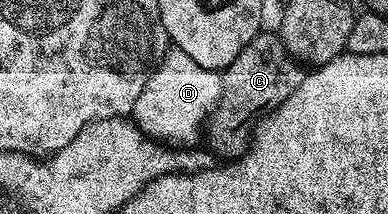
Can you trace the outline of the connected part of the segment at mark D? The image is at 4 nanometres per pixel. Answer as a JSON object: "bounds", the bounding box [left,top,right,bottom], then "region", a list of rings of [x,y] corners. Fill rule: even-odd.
{"bounds":[130,48,223,148],"region":[[[172,48],[165,54],[152,79],[142,88],[142,96],[134,100],[130,115],[148,138],[173,148],[192,148],[201,141],[206,123],[215,110],[222,92],[223,77],[210,68],[202,68],[198,60],[190,60],[186,52]]]}

